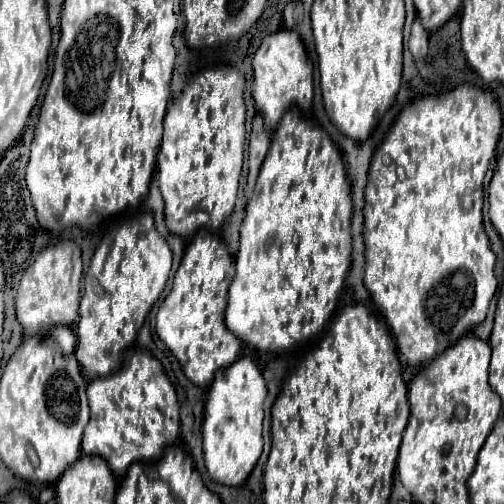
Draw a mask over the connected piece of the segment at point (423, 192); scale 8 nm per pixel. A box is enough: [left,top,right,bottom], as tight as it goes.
[363,83,501,367]

